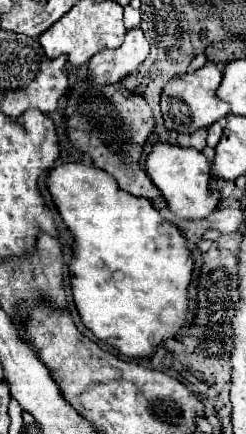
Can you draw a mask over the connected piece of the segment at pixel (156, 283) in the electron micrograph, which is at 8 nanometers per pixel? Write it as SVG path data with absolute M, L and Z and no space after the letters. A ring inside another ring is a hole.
M62 164L56 166L50 174L48 174L48 190L54 198L54 204L58 208L58 212L62 214L66 226L72 230L76 244L74 244L74 258L70 260L70 272L72 274L72 296L74 296L74 304L82 316L84 326L102 342L114 346L118 352L122 352L124 356L130 358L148 358L158 346L162 346L166 340L176 338L176 334L182 330L182 326L186 324L186 316L188 316L188 286L192 282L192 272L194 272L194 258L192 252L188 250L186 244L186 236L178 230L178 226L166 222L160 212L152 206L152 202L148 198L138 198L132 196L124 190L118 188L118 184L114 182L114 178L110 178L110 174L106 174L104 170L96 170L94 166L86 166L86 164Z

